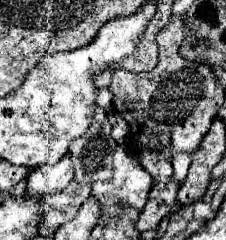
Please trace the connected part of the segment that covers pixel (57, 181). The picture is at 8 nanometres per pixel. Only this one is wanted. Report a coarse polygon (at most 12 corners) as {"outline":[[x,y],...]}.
{"outline":[[72,156],[38,166],[28,176],[28,196],[64,190],[74,178]]}

